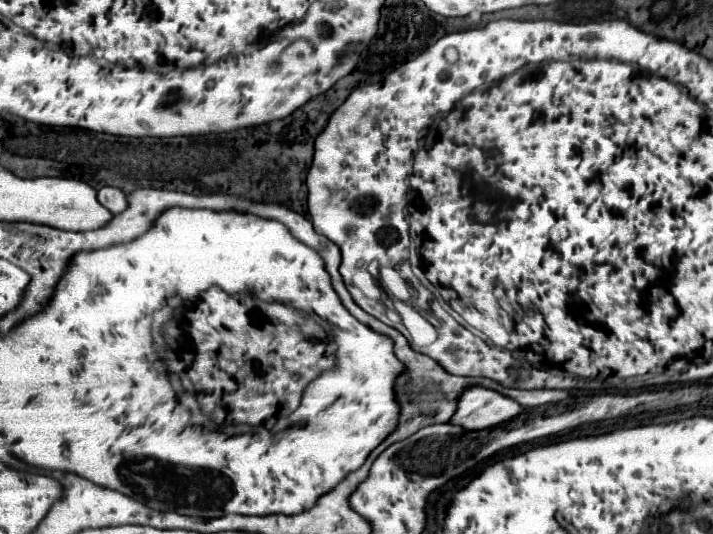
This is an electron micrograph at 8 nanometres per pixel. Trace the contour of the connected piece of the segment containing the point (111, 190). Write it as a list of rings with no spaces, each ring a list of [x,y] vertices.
[[[102,187],[100,191],[98,191],[98,201],[110,211],[110,213],[118,213],[118,211],[124,211],[124,207],[128,205],[128,201],[126,201],[126,195],[120,191],[120,189],[116,189],[116,187]]]

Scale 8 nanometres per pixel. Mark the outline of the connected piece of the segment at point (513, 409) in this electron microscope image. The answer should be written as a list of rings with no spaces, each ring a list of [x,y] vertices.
[[[468,387],[468,391],[462,393],[458,411],[450,423],[460,425],[466,431],[480,431],[512,421],[522,411],[524,409],[506,395],[484,387]]]

